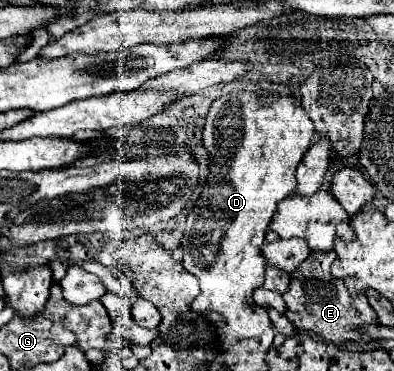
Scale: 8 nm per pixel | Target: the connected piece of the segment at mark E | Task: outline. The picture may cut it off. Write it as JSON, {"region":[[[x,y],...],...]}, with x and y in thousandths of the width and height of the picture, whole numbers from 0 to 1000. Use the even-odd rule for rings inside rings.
{"region":[[[792,677],[777,704],[736,741],[736,774],[726,784],[721,811],[726,811],[726,854],[741,865],[746,881],[756,887],[787,887],[822,914],[843,919],[848,930],[873,930],[873,925],[898,925],[898,946],[924,941],[924,930],[939,919],[934,903],[909,903],[898,892],[904,876],[919,871],[954,871],[954,844],[934,822],[934,806],[924,790],[893,795],[868,757],[848,752],[838,736],[838,714],[848,709],[853,687],[848,677]]]}

